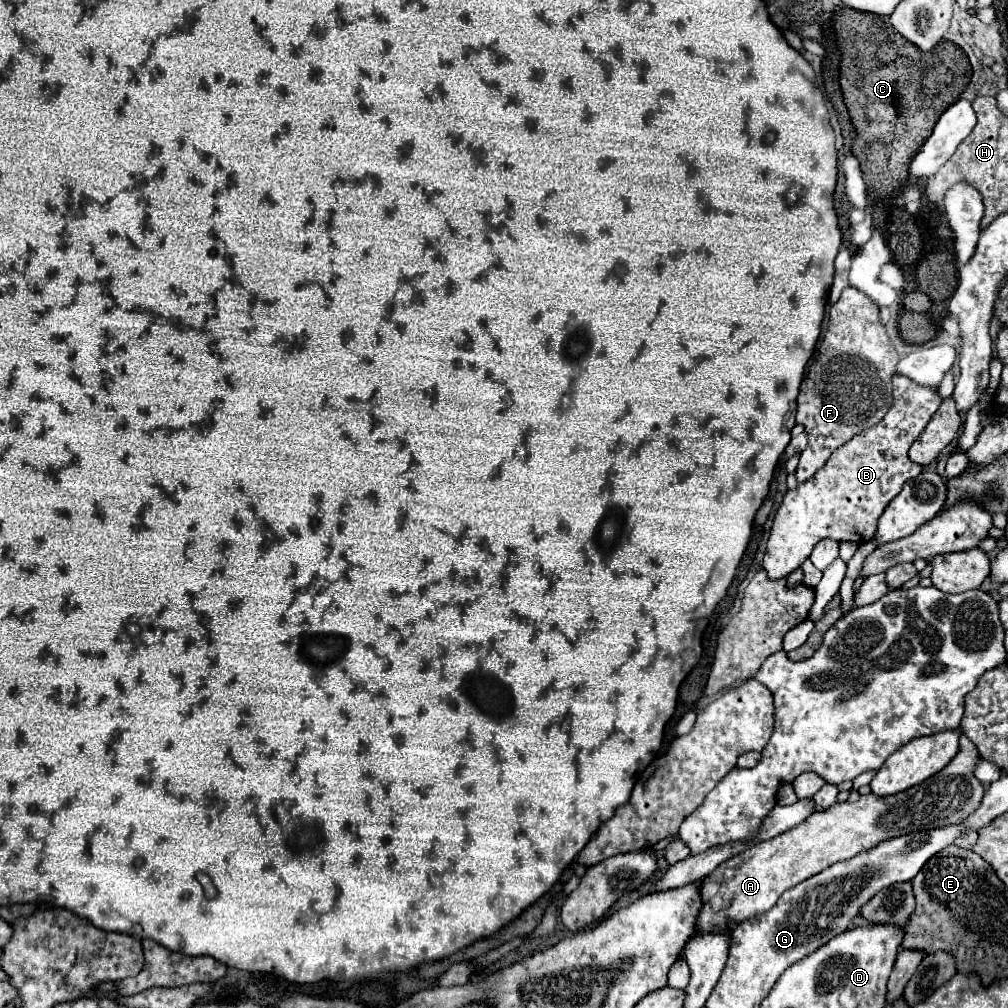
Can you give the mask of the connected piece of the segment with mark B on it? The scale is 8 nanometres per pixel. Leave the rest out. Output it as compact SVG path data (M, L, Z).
M893 375L893 405L883 421L835 449L825 467L795 489L789 489L783 497L763 557L769 579L781 579L801 567L821 539L829 537L857 545L873 539L877 519L887 503L901 491L907 479L923 471L921 465L907 457L907 451L939 405L941 395L937 389L931 391L929 387L919 387L919 383L911 383L905 375Z

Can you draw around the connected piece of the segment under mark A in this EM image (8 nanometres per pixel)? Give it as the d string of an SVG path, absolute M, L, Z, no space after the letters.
M963 735L959 753L943 771L939 771L939 775L933 775L931 779L925 779L903 793L895 793L889 799L869 793L857 803L835 803L827 811L815 811L813 817L807 817L793 829L753 845L729 861L723 861L703 879L703 913L699 915L697 931L713 931L715 925L721 929L731 921L739 923L761 915L771 909L771 905L777 903L777 899L789 887L799 885L829 865L847 861L861 851L879 845L881 841L963 821L967 817L967 809L977 809L985 793L983 783L973 773L979 761L981 755L977 747Z

